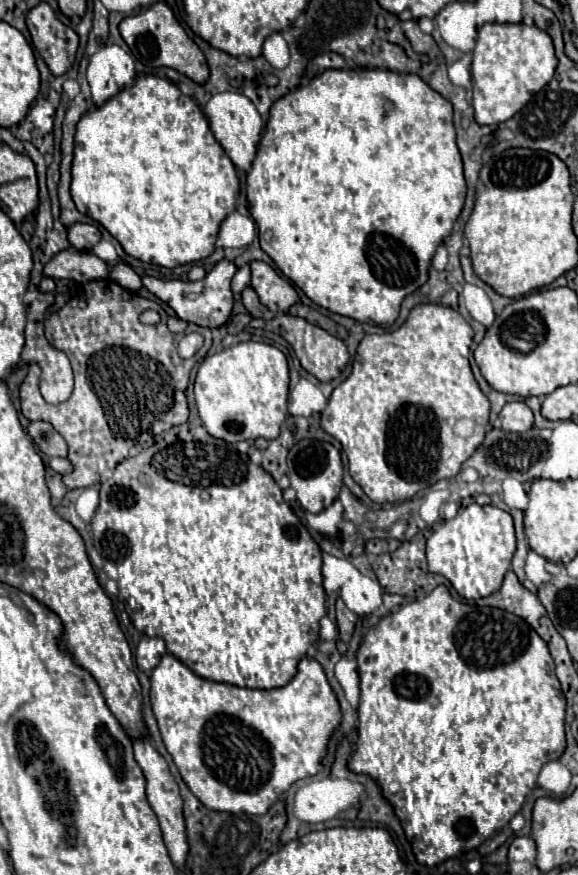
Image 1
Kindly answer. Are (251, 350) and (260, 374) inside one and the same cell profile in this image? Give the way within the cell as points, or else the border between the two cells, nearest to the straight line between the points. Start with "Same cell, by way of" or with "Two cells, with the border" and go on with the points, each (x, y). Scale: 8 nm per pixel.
Same cell, by way of (257, 361)

